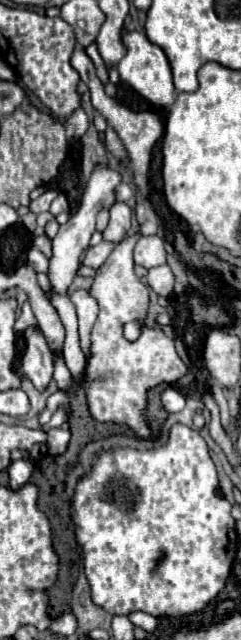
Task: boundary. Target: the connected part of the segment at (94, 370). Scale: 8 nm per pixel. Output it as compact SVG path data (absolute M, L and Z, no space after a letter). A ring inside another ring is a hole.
M135 232L121 240L109 254L105 264L97 270L89 294L99 304L99 314L91 330L91 346L85 358L83 390L87 394L87 404L91 416L101 424L125 424L139 438L153 438L153 430L147 422L147 392L159 384L177 384L187 372L187 364L181 360L175 340L169 338L159 326L147 326L149 312L149 290L135 274L133 248L141 238ZM127 322L139 322L141 334L137 340L127 340L123 336L123 326Z

